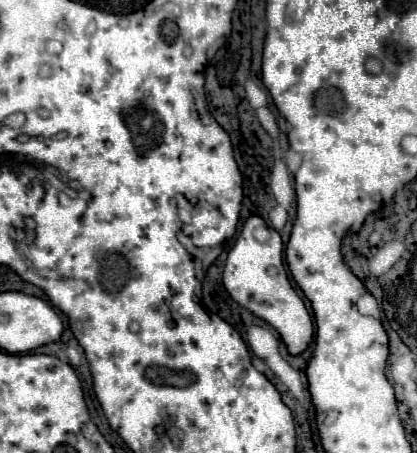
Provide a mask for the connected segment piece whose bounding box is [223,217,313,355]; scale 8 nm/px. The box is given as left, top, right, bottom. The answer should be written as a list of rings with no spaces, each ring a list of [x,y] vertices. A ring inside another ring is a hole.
[[[249,217],[245,221],[237,237],[237,243],[227,255],[227,263],[223,271],[223,285],[241,307],[245,307],[255,317],[269,323],[279,333],[279,337],[283,339],[291,355],[303,353],[297,347],[309,347],[313,339],[311,315],[303,299],[295,293],[295,289],[289,283],[287,271],[283,265],[281,235],[275,229],[271,229],[261,217]],[[281,325],[289,325],[289,335],[287,335],[287,329],[283,329]]]

